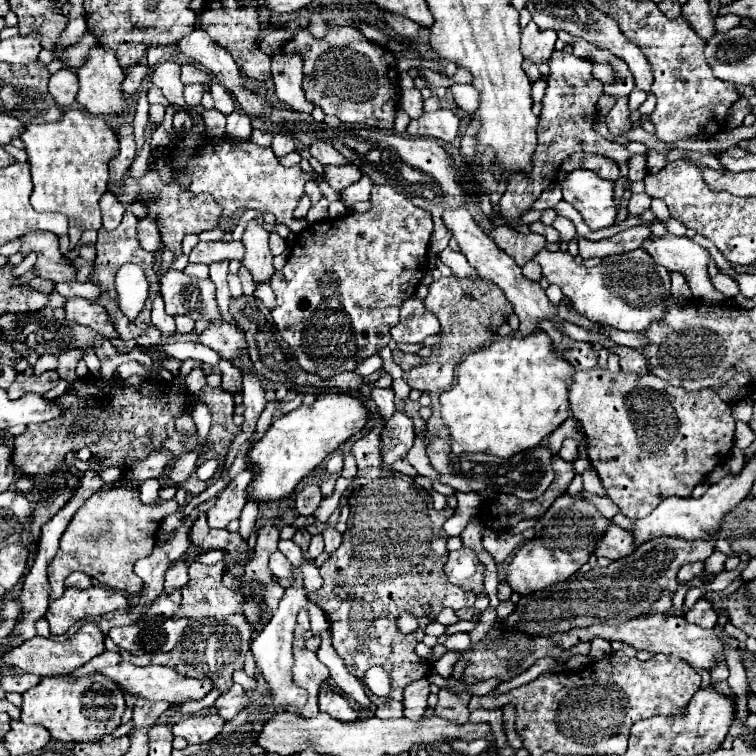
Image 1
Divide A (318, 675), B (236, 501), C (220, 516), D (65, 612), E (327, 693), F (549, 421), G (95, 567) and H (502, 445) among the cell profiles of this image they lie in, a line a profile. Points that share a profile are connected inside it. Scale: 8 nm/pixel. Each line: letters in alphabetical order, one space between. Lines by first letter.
A
B C
D
E
F H
G

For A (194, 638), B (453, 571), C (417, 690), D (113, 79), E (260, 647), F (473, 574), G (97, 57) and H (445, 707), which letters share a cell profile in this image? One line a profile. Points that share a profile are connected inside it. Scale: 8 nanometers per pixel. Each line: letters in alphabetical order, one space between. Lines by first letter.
A
B F
C
D G
E
H

